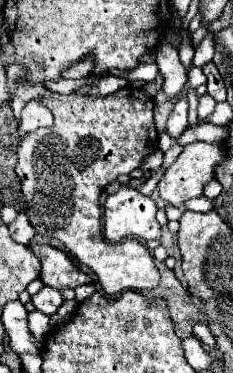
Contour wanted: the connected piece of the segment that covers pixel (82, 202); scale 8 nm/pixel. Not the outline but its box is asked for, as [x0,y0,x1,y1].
[16,85,160,295]

